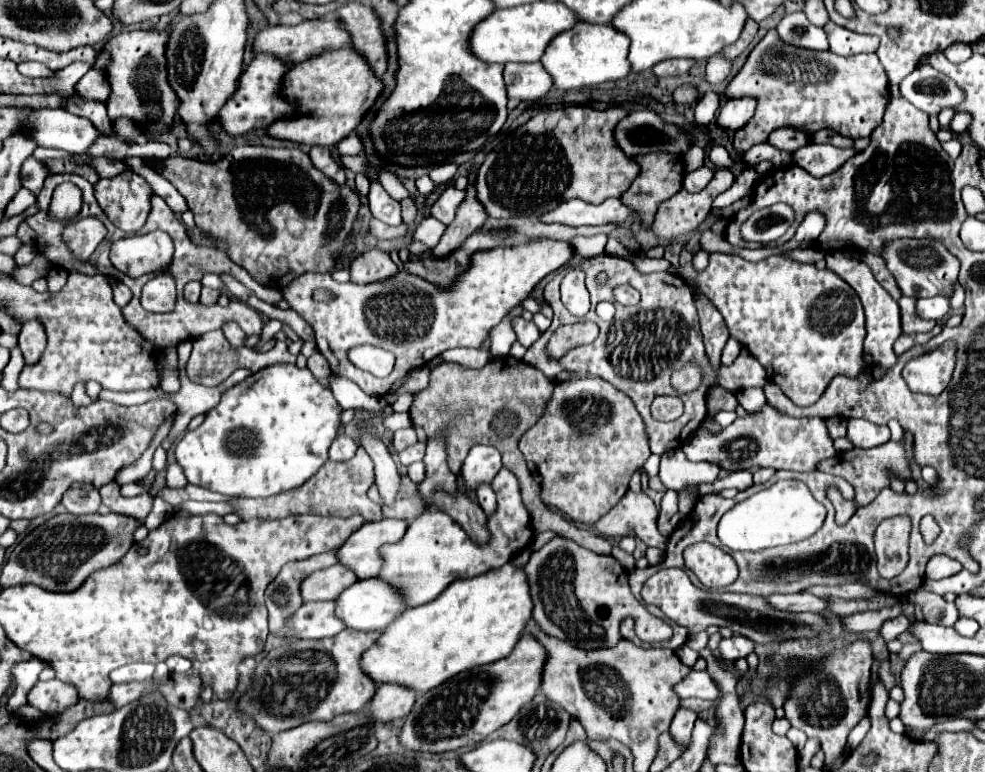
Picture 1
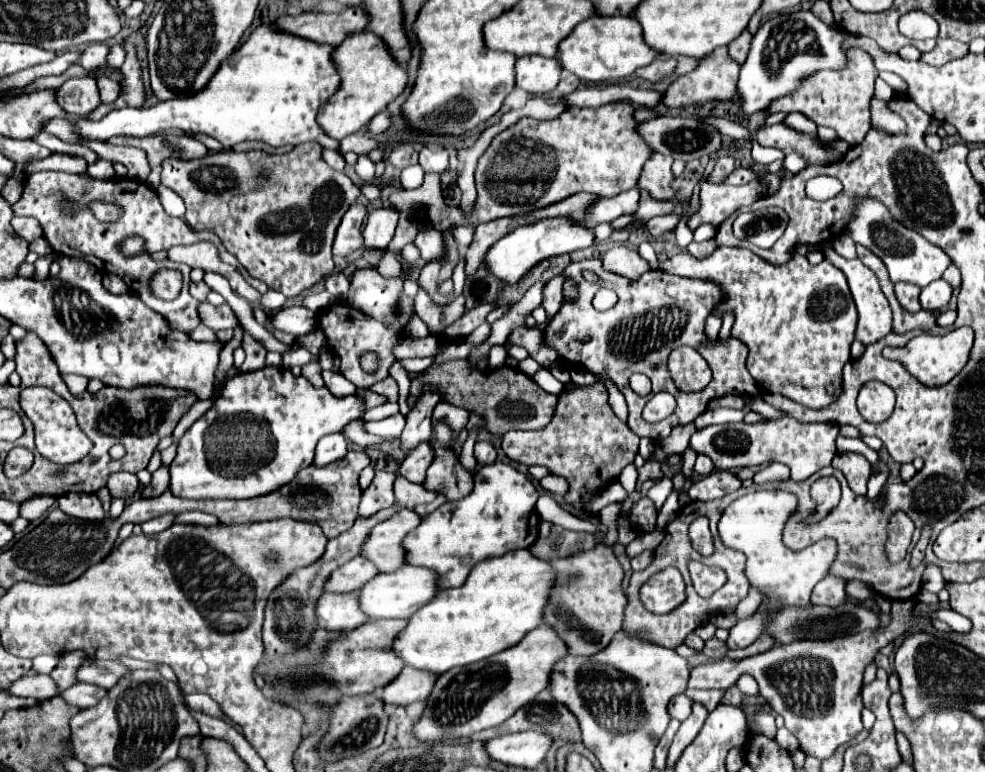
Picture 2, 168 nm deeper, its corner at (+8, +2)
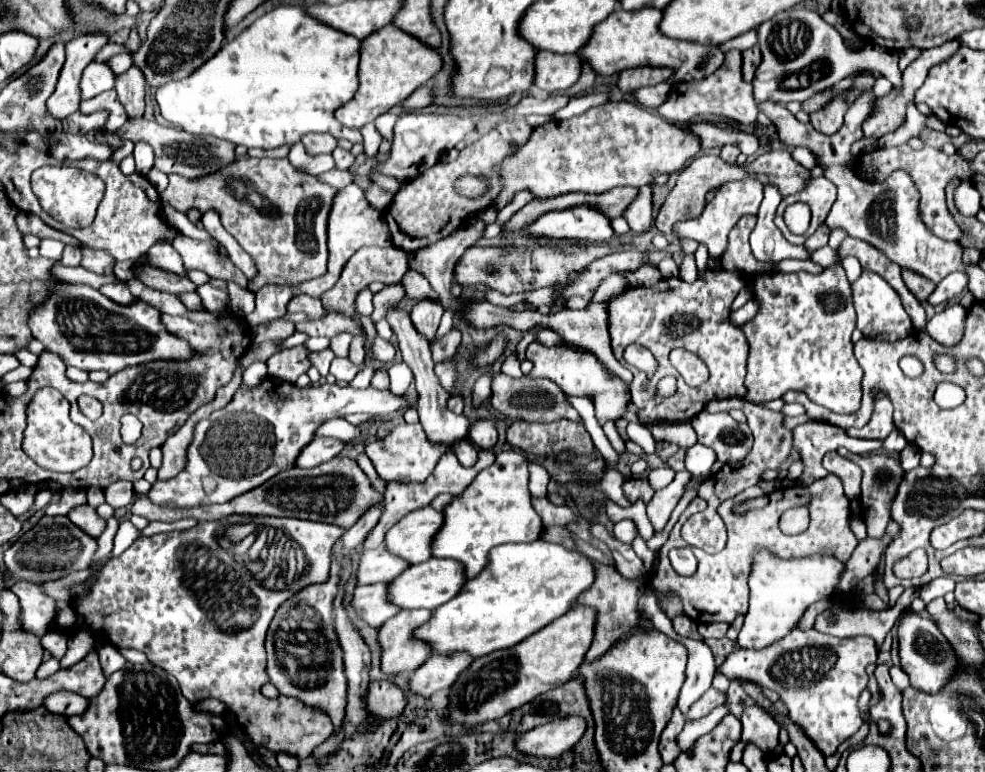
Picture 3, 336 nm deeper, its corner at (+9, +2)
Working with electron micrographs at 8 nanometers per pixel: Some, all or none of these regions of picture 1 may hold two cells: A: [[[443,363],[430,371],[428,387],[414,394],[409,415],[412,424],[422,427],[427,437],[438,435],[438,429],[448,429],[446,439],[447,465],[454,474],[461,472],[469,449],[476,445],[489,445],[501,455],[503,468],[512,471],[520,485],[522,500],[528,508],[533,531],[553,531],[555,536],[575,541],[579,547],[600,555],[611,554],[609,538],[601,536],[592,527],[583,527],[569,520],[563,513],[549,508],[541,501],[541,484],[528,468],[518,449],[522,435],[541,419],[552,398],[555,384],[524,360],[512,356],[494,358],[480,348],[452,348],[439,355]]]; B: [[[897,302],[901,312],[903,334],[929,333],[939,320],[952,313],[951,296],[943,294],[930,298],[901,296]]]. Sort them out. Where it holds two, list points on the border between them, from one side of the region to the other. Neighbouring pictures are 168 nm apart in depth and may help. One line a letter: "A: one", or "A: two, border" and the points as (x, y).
A: two, border (493, 357), (491, 361), (481, 368), (468, 368), (451, 361), (444, 362)
B: two, border (917, 298), (915, 304), (916, 312), (925, 319), (937, 321)

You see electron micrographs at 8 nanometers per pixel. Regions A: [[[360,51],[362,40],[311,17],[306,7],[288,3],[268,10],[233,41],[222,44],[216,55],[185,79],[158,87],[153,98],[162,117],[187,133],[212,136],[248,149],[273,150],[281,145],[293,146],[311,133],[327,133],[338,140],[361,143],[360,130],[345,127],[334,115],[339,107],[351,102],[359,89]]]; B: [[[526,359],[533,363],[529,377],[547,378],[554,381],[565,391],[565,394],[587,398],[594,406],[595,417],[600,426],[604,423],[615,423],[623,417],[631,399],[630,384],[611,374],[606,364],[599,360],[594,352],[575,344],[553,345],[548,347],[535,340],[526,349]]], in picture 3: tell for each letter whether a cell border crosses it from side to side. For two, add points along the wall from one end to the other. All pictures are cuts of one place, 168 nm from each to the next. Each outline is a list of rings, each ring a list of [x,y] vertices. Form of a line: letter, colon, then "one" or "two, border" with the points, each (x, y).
A: one
B: one

